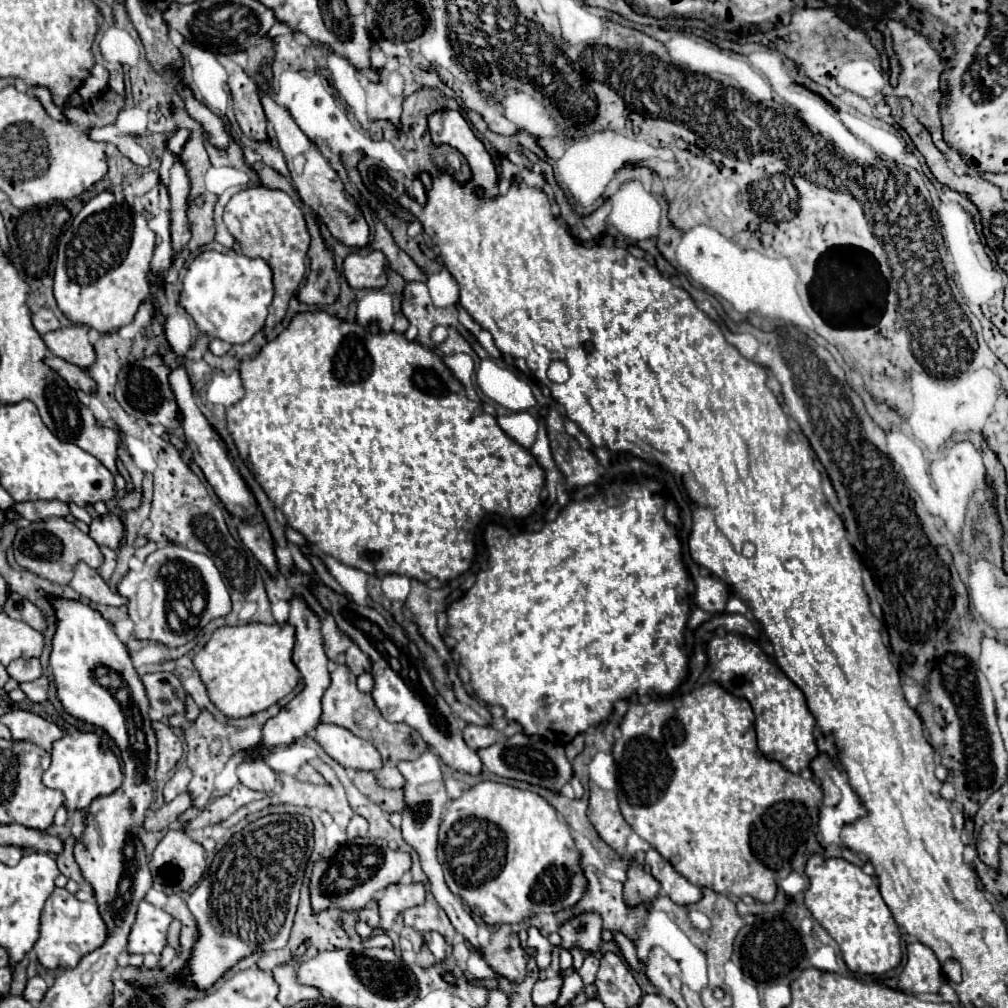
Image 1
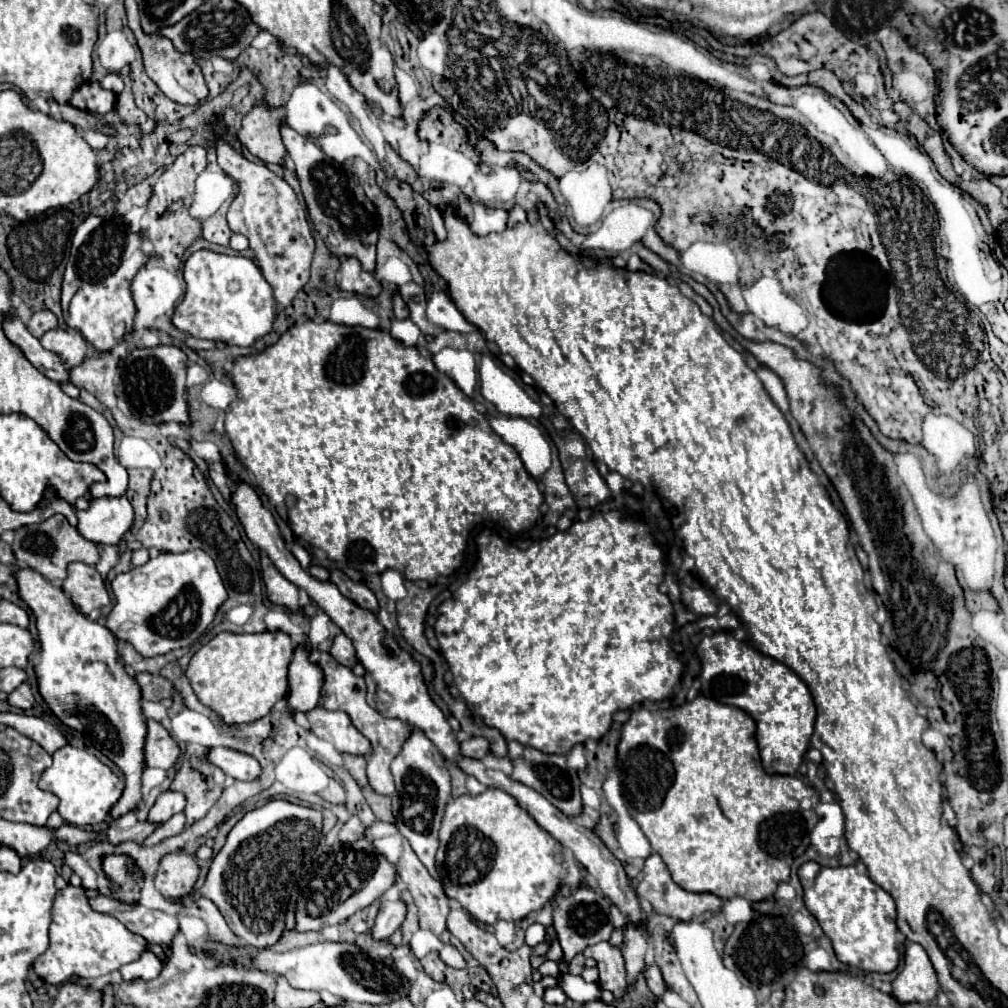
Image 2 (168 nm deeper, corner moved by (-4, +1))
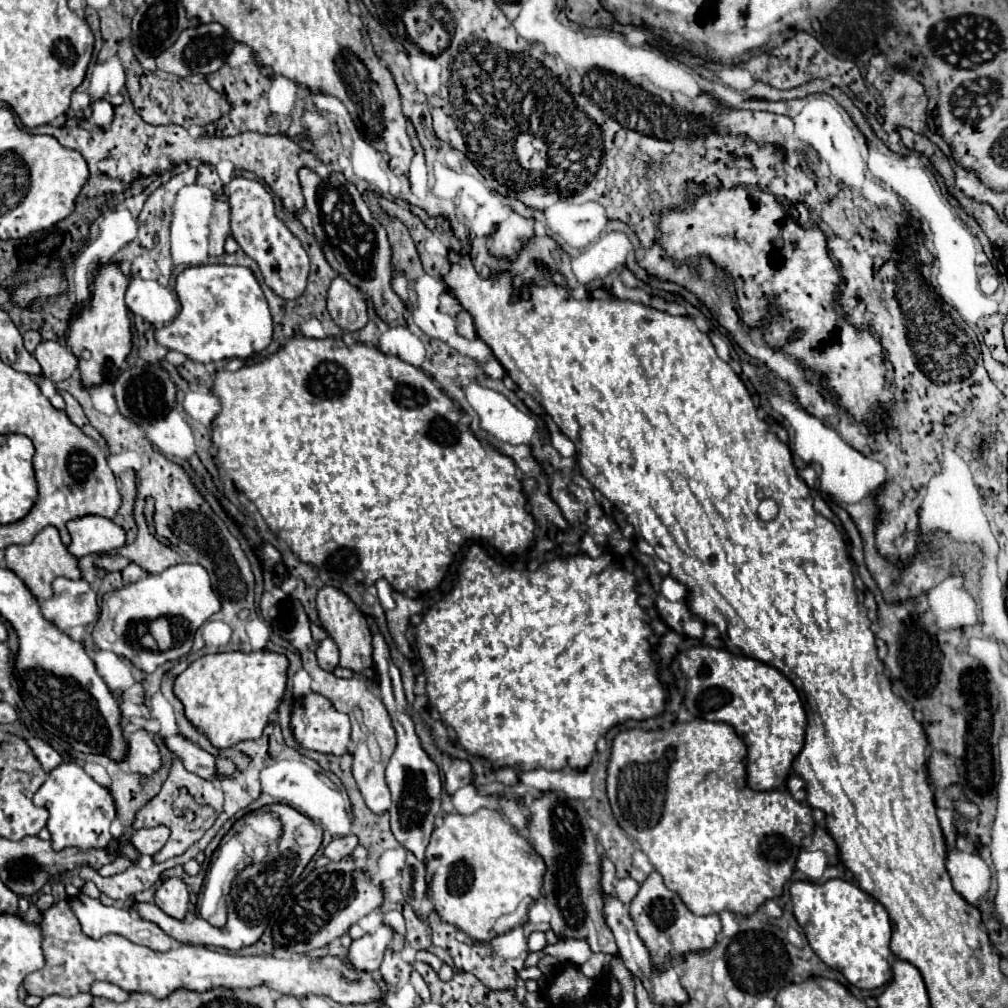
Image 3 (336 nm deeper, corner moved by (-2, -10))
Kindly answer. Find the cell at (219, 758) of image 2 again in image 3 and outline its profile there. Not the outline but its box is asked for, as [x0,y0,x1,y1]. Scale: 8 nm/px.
[163,736,217,780]

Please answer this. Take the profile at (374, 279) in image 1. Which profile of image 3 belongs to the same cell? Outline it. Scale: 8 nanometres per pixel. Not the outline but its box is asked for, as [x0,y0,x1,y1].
[327,276,367,332]

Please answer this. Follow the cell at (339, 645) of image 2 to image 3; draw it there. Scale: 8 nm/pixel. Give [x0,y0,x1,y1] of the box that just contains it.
[315,638,339,672]

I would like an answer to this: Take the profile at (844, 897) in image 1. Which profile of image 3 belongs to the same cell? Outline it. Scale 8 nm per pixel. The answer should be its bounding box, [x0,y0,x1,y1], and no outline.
[789,880,891,990]

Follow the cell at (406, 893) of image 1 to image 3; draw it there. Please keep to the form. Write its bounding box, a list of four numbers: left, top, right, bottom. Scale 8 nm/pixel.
[347,924,393,972]

